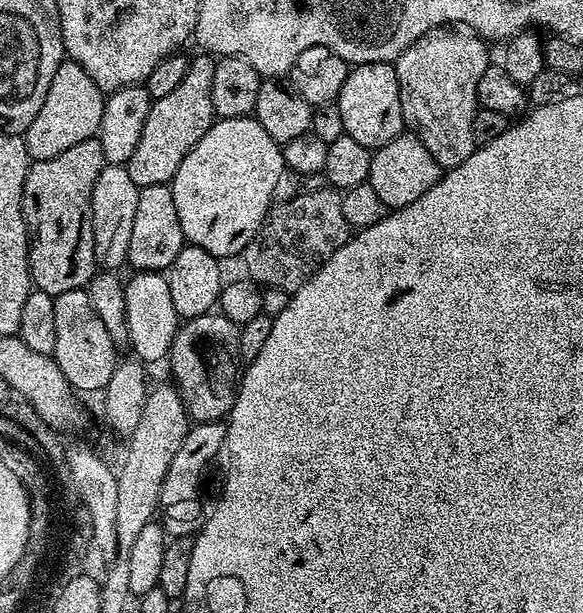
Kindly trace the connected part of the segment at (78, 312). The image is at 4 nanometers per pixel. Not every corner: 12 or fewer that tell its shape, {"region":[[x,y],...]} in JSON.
{"region":[[85,289],[54,298],[53,358],[71,390],[105,390],[120,357]]}

